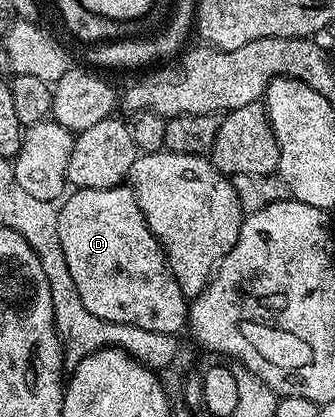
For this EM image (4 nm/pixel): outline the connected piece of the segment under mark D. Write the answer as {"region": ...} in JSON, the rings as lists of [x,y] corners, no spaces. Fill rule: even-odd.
{"region":[[[122,184],[102,190],[74,189],[72,193],[60,203],[57,211],[59,244],[63,244],[63,256],[67,256],[71,280],[75,280],[75,288],[79,288],[79,296],[83,299],[87,312],[95,312],[95,316],[111,320],[115,324],[147,328],[147,332],[180,335],[180,330],[186,329],[189,320],[189,302],[179,288],[177,277],[169,270],[159,240],[151,228],[147,228],[132,190],[128,185]]]}

